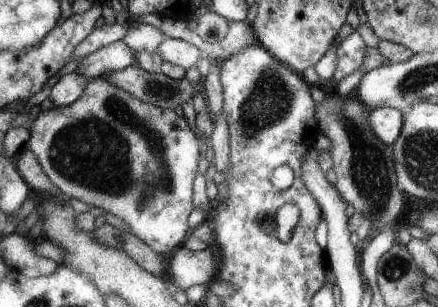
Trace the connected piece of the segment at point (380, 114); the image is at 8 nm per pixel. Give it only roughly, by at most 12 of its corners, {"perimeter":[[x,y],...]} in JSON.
{"perimeter":[[390,107],[368,113],[368,129],[382,143],[396,143],[404,113]]}

